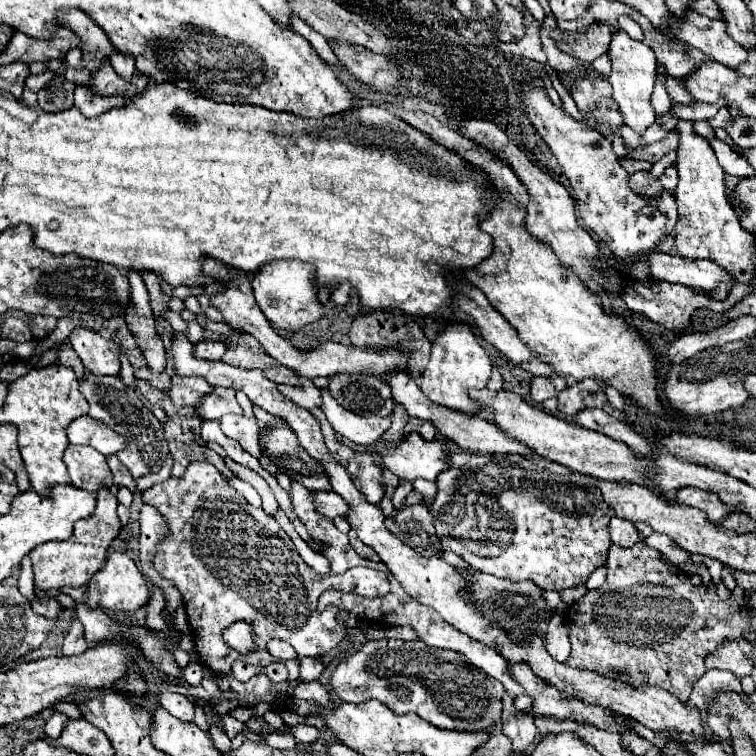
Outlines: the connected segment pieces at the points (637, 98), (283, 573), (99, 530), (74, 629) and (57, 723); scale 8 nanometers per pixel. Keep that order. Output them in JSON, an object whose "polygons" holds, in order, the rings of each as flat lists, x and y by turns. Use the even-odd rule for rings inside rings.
{"polygons":[[[618,30,612,34,612,42,608,46,610,58,612,58,612,74,608,78,612,90,614,90,614,100,618,104,618,110,624,118,624,124,628,124,634,132,644,134,652,124,654,124,654,112,650,106,650,96,654,88,654,78,656,78,656,58,654,52,638,40,632,40,624,30]],[[190,462,182,478,170,476,166,482,154,484,142,492,142,500,156,506,170,522,166,538,156,548,154,568,162,578,170,580,184,598,200,662,216,674,226,674,230,688,240,694,240,702,248,696,260,696,266,704,280,704,274,698,298,680,298,660,278,660,266,650,272,638,290,642,298,658,324,656,342,642,346,628,336,622,338,608,330,606,318,612,318,598,322,592,338,588,340,592,362,594,364,598,382,598,390,592,388,576,374,568,356,566,344,576,316,574,300,558,280,524,262,508,250,506,210,462],[236,620,246,620,254,626,256,652,238,654,224,644,222,632],[234,660,256,666,282,662,290,676,282,684,272,682,264,674,248,682,238,682,230,668]],[[100,488,94,514,86,520,78,520,74,534,68,540,52,540,48,544,40,544,38,548,34,548,34,552,30,552,34,586,38,592,48,592,48,590,58,592,64,586,80,588,90,582,90,578,102,568,108,546,120,532,122,524,116,516,116,506,118,506,116,496,108,488]],[[72,618,70,628,64,636,64,646,62,646,62,654,70,656,70,654,82,654,88,648,86,640,84,640,84,626,80,624,78,618]],[[52,714,50,716,50,720,46,722,46,726,44,726,44,732,46,732,46,736,48,738,54,738,56,740,56,736,58,734,62,734,62,728,66,726,66,720,70,720,66,714]]]}

